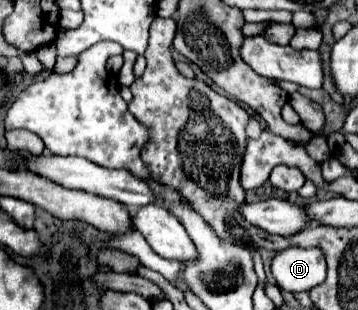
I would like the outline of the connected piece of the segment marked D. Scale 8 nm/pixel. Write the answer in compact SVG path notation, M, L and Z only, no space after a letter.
M289 248L275 254L271 274L281 290L307 292L325 280L325 258L319 248Z

